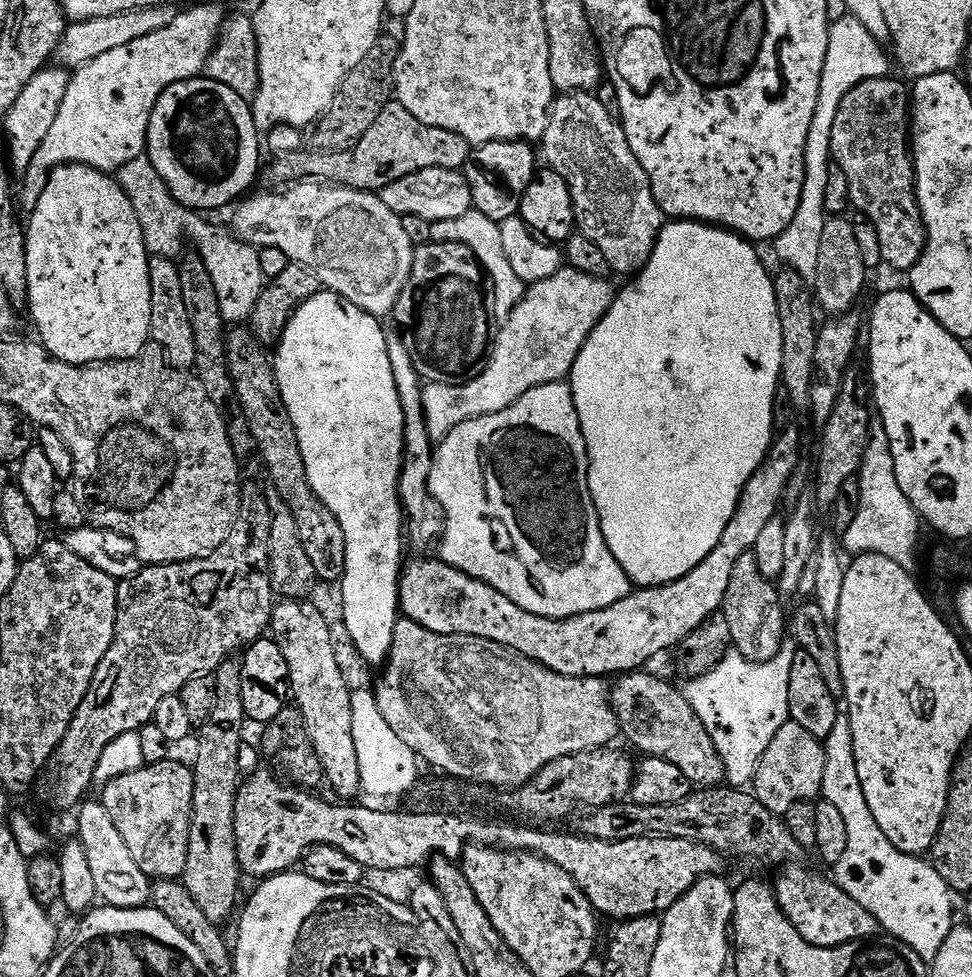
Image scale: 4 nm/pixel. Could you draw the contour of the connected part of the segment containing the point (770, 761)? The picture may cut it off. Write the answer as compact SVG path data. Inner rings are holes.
M789 722L774 734L774 742L766 746L766 754L762 754L758 762L756 778L750 788L766 810L783 818L790 806L815 801L823 793L822 778L825 774L826 754L822 741L802 730L802 726Z

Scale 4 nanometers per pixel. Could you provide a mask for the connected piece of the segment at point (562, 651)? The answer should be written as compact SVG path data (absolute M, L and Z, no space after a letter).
M788 428L784 433L773 439L768 455L754 470L754 474L742 486L742 494L738 498L738 506L714 550L694 566L682 578L678 578L669 584L659 584L657 588L640 588L633 590L622 602L614 602L614 606L606 606L602 610L594 610L590 614L578 614L565 620L554 618L542 618L538 614L530 614L530 610L522 610L506 594L494 590L490 585L467 576L462 570L450 566L445 560L433 558L433 560L409 559L403 565L400 573L400 610L407 619L426 626L426 630L434 630L434 634L446 634L447 636L473 636L490 642L498 642L498 646L506 646L542 666L546 666L551 672L557 672L563 676L598 676L601 678L619 678L626 672L641 671L655 656L663 652L671 653L676 645L681 644L702 622L717 615L724 607L726 598L726 586L730 586L730 574L751 553L754 542L758 542L761 531L766 522L777 519L780 503L785 503L788 483L792 476L801 467L800 464L800 432L796 428Z

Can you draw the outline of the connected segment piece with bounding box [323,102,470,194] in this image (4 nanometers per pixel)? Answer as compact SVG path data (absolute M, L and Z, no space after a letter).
M398 102L385 106L382 115L362 134L362 138L349 152L330 152L323 157L323 179L333 186L353 188L359 192L379 194L390 182L406 178L418 170L431 168L463 169L468 163L470 146L466 138L450 130L438 130L438 126L426 126Z

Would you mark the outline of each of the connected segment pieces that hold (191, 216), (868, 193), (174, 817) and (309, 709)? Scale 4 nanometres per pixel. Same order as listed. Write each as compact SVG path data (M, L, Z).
M147 155L134 158L118 171L120 188L130 198L134 214L138 214L138 226L142 226L142 238L148 247L149 257L166 256L176 258L185 251L184 239L192 240L195 255L202 258L210 278L214 278L214 290L218 290L218 306L225 325L240 326L251 321L254 306L262 294L266 279L259 262L259 251L244 244L227 227L219 228L216 224L207 224L203 215L184 207L170 194L166 182L154 170Z
M887 75L858 82L858 86L842 98L842 106L838 106L838 114L834 118L830 156L844 175L848 196L857 208L855 211L872 222L878 232L883 263L896 272L907 274L920 261L928 233L924 231L924 217L920 215L920 204L916 200L916 166L910 151L910 88L907 83L903 84L903 79L892 79Z
M169 758L157 764L145 764L130 774L122 774L122 778L114 778L103 785L102 803L106 806L106 814L118 826L118 834L126 842L134 862L153 881L180 880L184 875L186 858L188 857L188 831L192 821L192 799L194 798L194 778L189 765L179 764L175 758Z
M280 600L272 610L270 636L275 640L278 650L282 650L282 658L286 658L290 696L306 722L308 742L314 746L314 750L318 754L318 762L322 762L327 787L332 787L341 796L341 798L339 797L341 801L351 801L348 800L351 796L361 795L362 792L360 787L362 774L358 770L358 750L354 750L353 692L346 686L346 678L342 678L334 642L330 638L330 626L326 626L326 618L322 618L322 614L318 614L318 610L311 602Z

